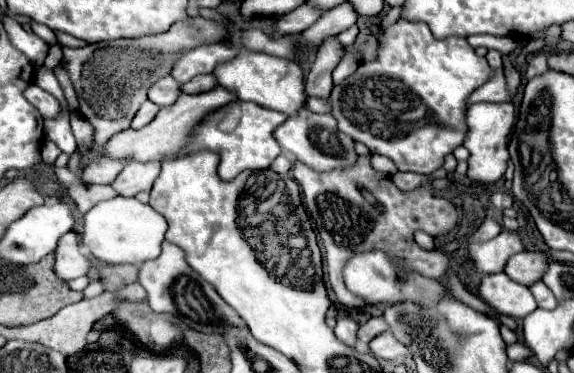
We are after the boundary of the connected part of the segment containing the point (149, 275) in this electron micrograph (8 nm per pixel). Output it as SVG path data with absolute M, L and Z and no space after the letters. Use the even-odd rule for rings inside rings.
M162 242L162 254L156 260L148 260L140 266L138 284L146 290L150 308L154 312L168 312L174 316L180 314L186 320L186 324L194 330L210 334L210 332L224 332L224 328L230 324L244 326L242 318L236 316L236 312L230 310L230 306L224 304L224 300L218 298L214 290L210 290L210 286L202 284L202 278L186 264L184 250L178 248L176 244Z

